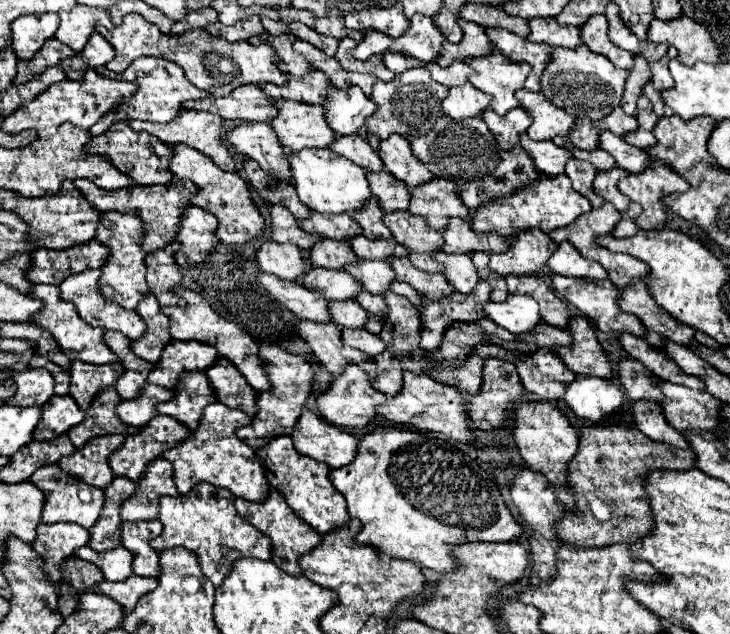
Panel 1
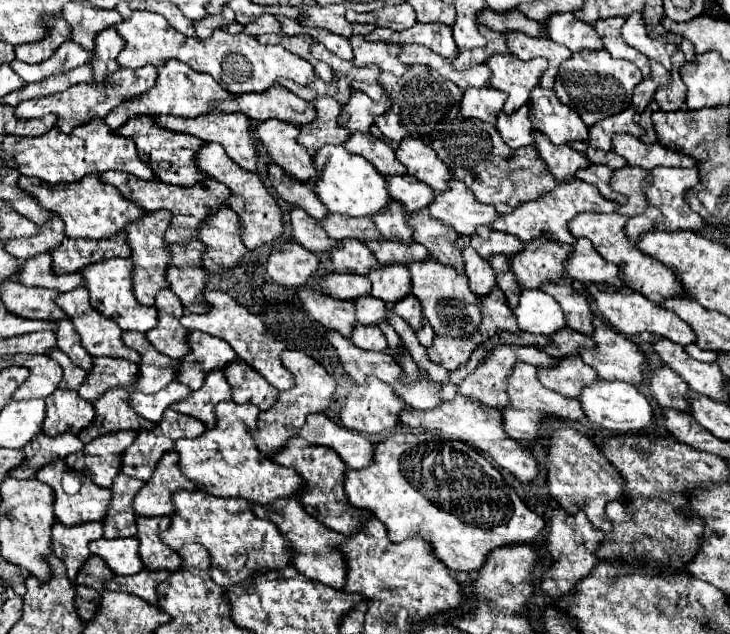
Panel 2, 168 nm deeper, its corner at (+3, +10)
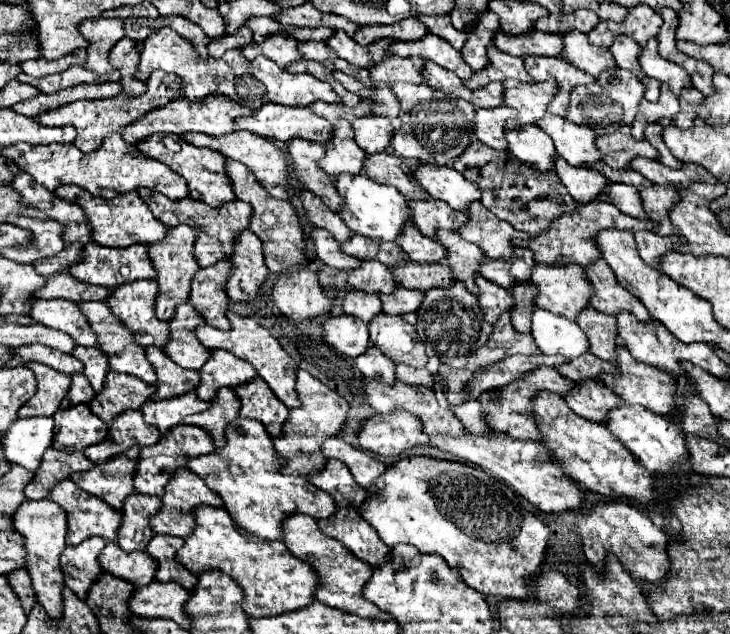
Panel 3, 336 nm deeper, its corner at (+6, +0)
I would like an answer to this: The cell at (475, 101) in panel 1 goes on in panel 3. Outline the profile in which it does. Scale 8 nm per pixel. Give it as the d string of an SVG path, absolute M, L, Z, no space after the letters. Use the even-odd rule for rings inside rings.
M500 106L500 108L478 108L476 110L476 128L474 128L474 134L476 138L494 148L494 150L508 150L508 144L506 144L506 136L504 136L504 124L508 118L516 116L516 112L508 106Z

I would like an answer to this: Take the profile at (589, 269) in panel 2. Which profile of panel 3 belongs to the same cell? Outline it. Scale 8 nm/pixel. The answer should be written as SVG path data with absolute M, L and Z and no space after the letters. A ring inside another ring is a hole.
M598 260L596 264L592 264L592 268L586 268L586 272L592 284L596 286L596 296L592 298L592 304L590 304L592 308L596 308L602 314L612 314L612 316L626 310L644 324L652 322L652 316L648 314L646 306L616 280L606 260Z

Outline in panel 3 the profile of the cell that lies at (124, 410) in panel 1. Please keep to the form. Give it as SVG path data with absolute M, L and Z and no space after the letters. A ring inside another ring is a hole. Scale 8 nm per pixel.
M188 392L188 396L180 396L180 400L150 400L148 404L144 404L142 414L144 420L148 420L148 424L156 426L162 434L166 434L170 428L182 424L182 420L188 414L204 412L210 406L212 404L200 400L196 392Z

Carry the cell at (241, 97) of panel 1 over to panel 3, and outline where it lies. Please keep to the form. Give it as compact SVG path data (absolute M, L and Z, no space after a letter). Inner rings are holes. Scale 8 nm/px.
M264 104L260 110L256 110L254 116L246 116L244 120L240 120L240 130L256 132L258 136L264 136L268 140L288 142L292 138L304 138L304 140L318 142L318 144L328 142L334 134L332 124L328 120L316 116L310 108L284 108L280 104Z

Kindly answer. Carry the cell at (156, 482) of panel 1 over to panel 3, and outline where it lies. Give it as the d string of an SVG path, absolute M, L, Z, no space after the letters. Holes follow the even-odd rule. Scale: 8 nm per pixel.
M180 468L180 472L176 472L176 476L172 476L162 500L164 500L162 510L156 516L152 516L152 530L156 534L178 536L178 538L188 538L196 530L196 520L194 520L196 508L200 508L200 506L224 506L222 498L214 490L210 490L204 484L204 480L198 478L194 472L190 472L188 468Z

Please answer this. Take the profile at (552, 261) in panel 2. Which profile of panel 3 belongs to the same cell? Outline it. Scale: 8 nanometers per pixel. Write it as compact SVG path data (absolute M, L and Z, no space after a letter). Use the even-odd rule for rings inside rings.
M538 264L532 272L532 284L540 288L536 306L568 320L576 320L596 294L584 268L578 264L566 264L564 268Z

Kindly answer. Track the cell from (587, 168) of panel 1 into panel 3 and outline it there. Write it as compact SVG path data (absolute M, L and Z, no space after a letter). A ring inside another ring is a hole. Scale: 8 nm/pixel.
M610 184L610 190L600 196L600 200L606 200L610 204L614 204L620 212L632 216L632 218L640 218L640 220L648 220L644 206L642 206L642 198L638 188L634 186L626 186L626 184Z

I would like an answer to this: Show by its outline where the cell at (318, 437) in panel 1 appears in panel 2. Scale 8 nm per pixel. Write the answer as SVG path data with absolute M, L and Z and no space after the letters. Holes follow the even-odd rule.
M309 414L299 436L311 444L335 450L347 468L363 468L373 458L373 442L355 430L347 430L325 414Z

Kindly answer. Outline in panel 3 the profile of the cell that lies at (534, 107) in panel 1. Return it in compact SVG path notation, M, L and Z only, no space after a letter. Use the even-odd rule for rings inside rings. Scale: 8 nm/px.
M558 116L542 120L538 126L554 140L558 154L572 166L582 168L604 158L596 146L596 134L588 126L578 126Z

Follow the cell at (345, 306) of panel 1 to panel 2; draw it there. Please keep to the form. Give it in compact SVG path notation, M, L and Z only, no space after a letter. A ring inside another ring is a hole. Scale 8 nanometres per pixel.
M359 296L353 300L357 310L359 324L379 324L381 320L387 320L387 306L385 302L379 302L379 298L373 296Z

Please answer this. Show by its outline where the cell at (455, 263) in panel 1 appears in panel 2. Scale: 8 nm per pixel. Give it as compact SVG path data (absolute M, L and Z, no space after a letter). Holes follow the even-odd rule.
M471 246L463 248L463 262L465 262L465 274L469 278L469 288L477 296L487 294L491 286L495 286L495 272L489 266L489 262L479 258L479 254L471 250Z

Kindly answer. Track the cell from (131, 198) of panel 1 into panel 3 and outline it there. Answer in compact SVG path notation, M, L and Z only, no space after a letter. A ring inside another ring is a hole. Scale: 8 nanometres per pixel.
M140 188L138 194L144 196L144 202L148 204L148 208L152 208L152 214L158 220L164 220L164 224L168 224L168 226L188 224L188 226L196 228L198 240L194 246L194 254L196 254L200 266L204 266L204 268L212 266L220 260L228 260L232 256L236 238L240 236L240 232L244 232L248 228L250 218L252 218L252 206L246 202L240 202L240 200L234 200L232 204L224 204L224 208L208 208L208 204L200 204L198 200L172 202L164 194L160 194L156 190L148 190L148 188Z

